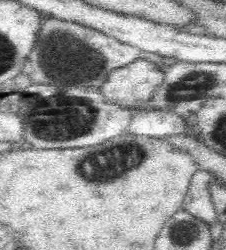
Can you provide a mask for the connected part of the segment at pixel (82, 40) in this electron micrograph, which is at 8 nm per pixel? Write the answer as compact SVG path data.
M49 18L43 25L40 41L34 46L29 63L24 67L24 73L32 79L32 83L50 83L55 86L67 86L69 83L84 87L100 87L110 75L119 68L127 67L130 63L141 58L141 51L128 43L113 39L100 31L90 27L83 27L78 23L64 22Z

